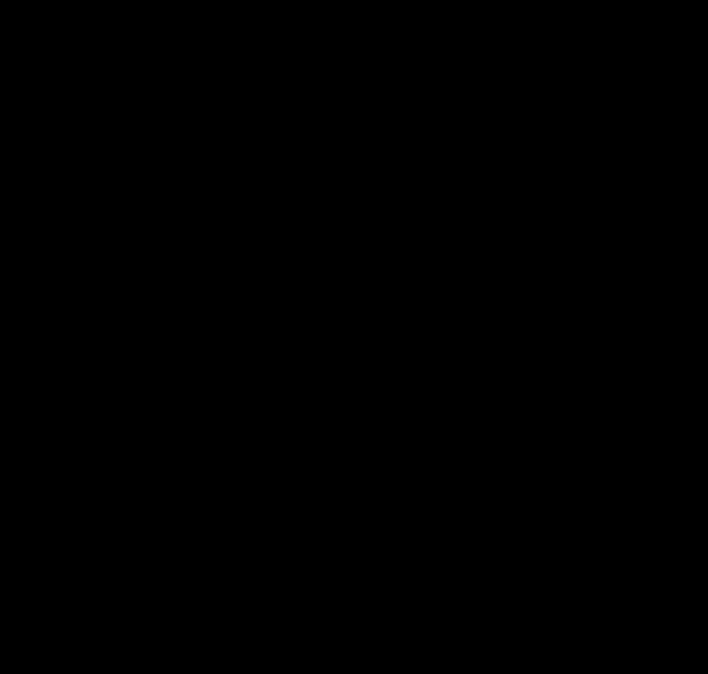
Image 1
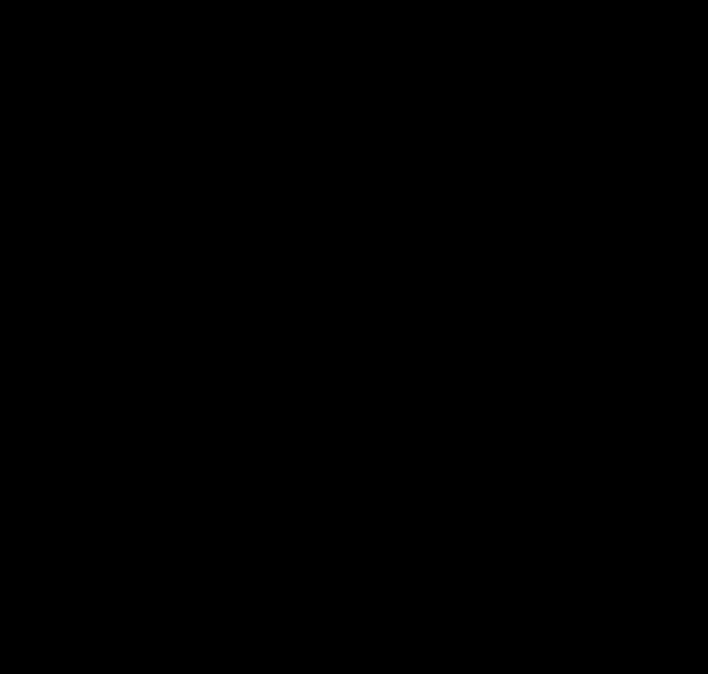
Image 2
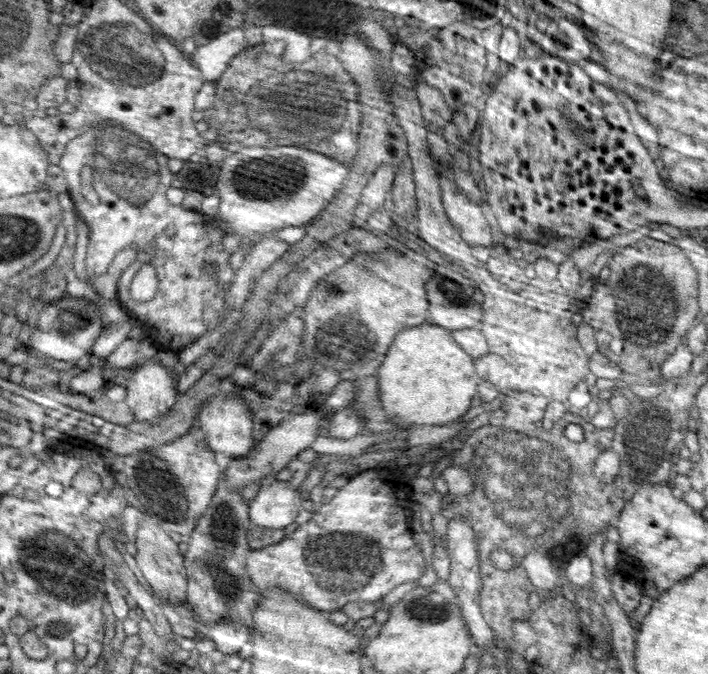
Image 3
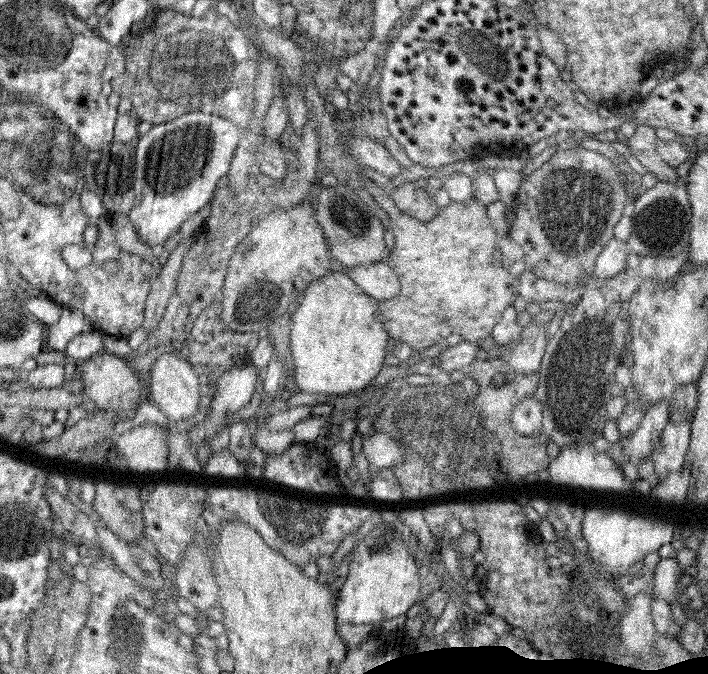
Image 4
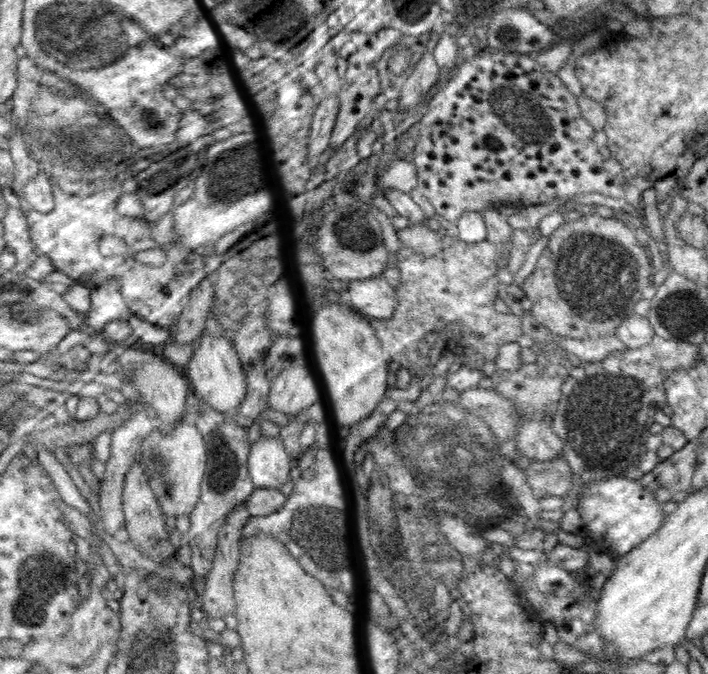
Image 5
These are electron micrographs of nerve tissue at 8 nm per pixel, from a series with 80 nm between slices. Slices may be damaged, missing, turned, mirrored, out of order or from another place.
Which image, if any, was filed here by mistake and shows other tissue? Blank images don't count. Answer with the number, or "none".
none

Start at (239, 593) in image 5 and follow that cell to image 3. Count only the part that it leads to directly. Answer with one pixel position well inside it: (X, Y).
(306, 671)

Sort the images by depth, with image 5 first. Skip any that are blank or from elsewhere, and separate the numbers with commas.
5, 4, 3

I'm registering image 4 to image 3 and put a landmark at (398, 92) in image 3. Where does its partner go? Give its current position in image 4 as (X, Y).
(285, 46)

